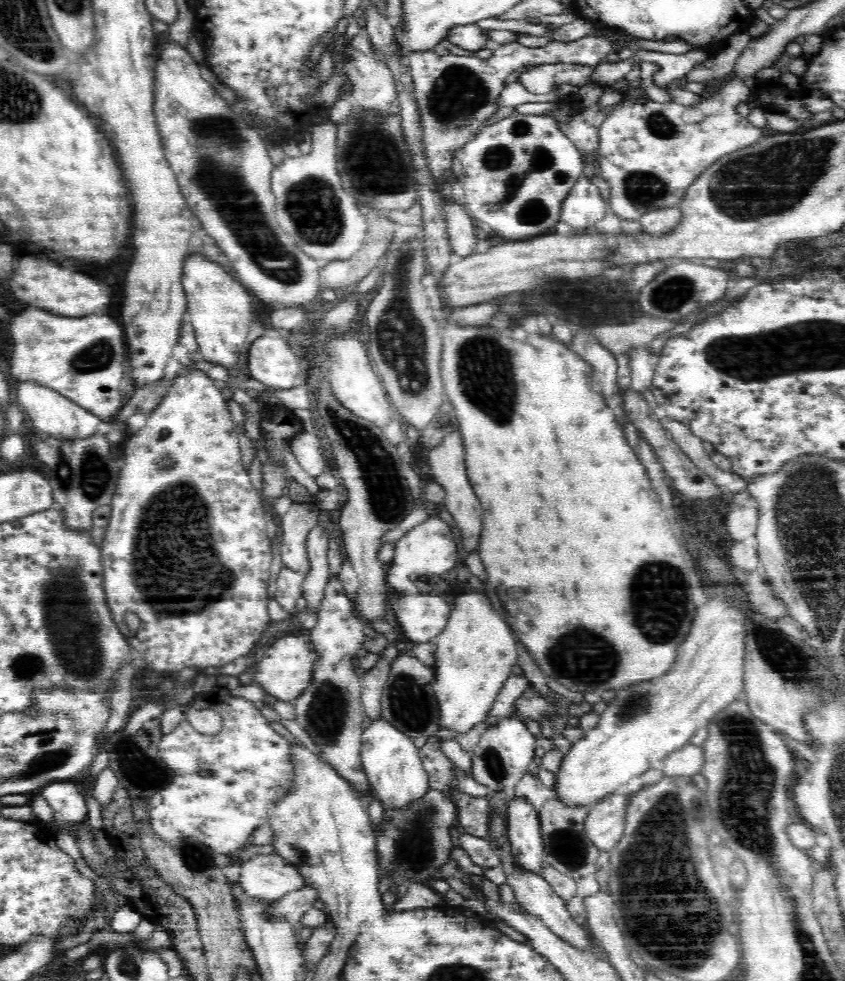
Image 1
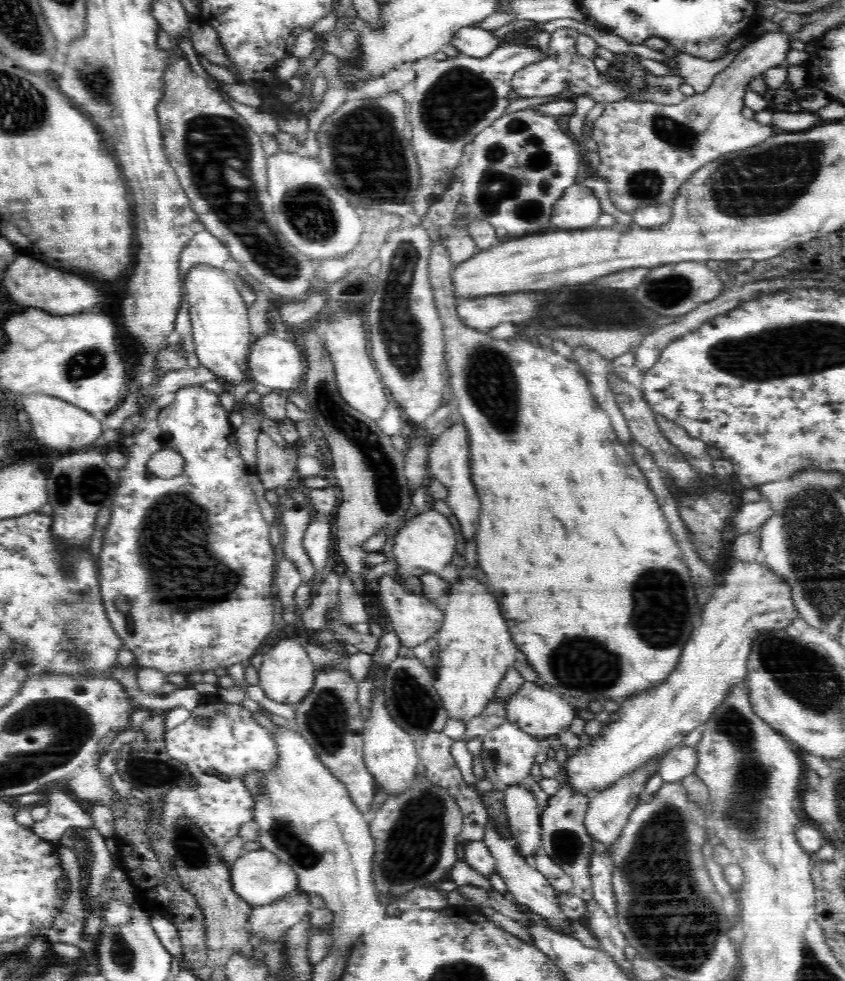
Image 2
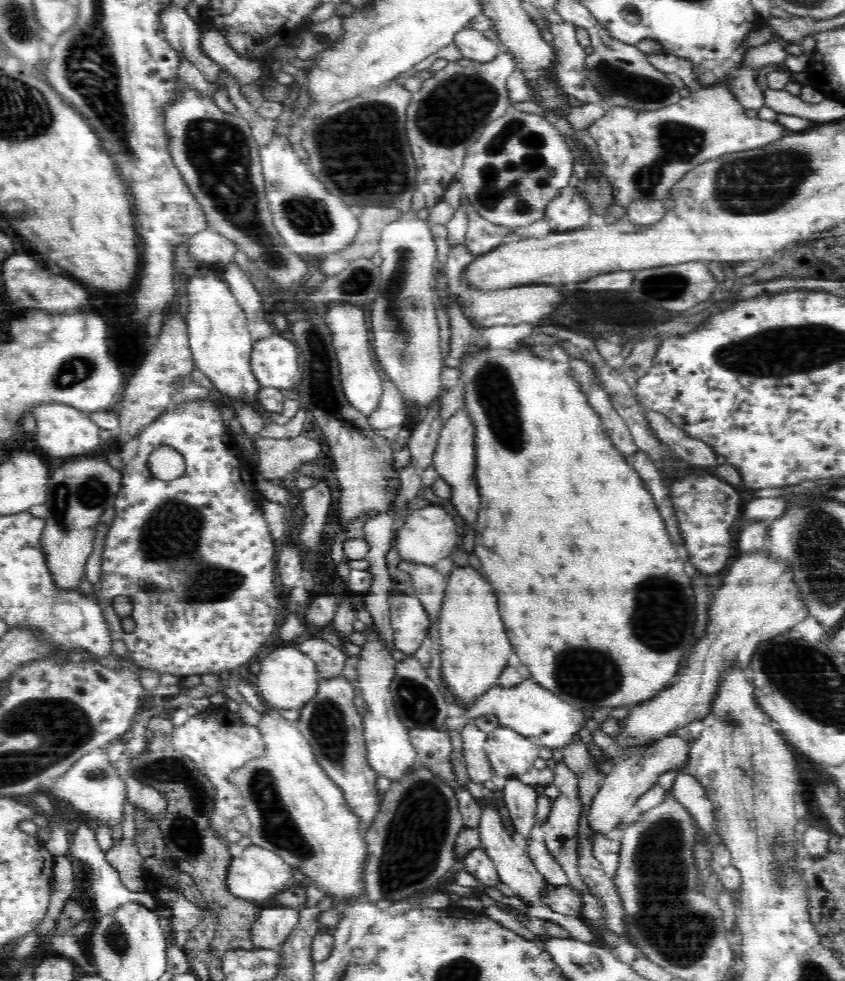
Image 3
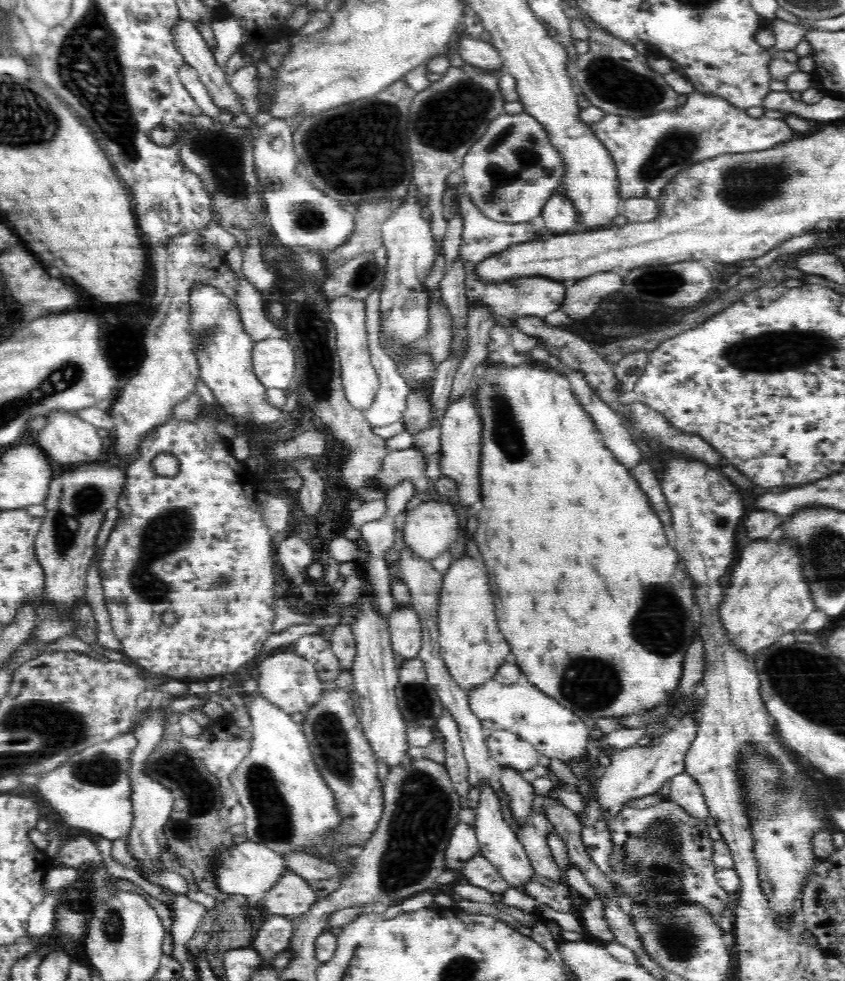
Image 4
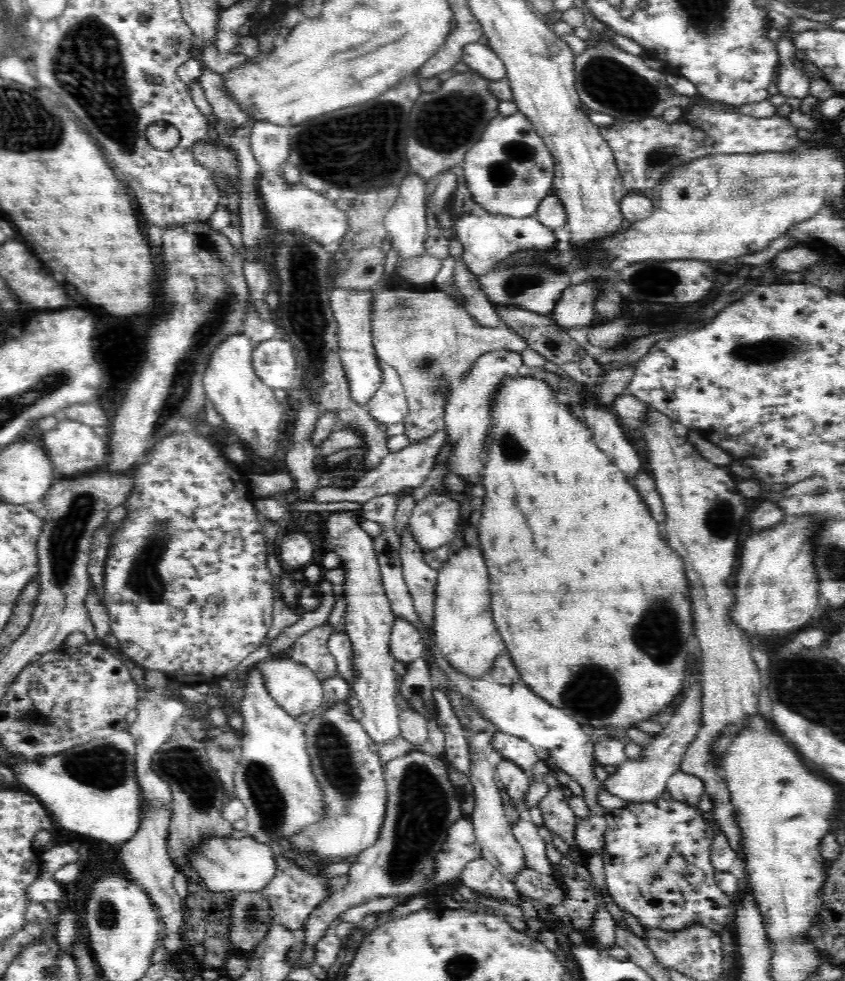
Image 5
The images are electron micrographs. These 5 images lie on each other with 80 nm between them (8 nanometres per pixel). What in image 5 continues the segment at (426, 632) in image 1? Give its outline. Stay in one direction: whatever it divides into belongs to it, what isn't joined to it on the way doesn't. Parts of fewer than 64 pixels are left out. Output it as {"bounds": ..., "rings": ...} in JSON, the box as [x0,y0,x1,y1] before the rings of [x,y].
{"bounds":[390,617,426,664],"rings":[[[395,617],[390,634],[390,653],[394,659],[408,664],[425,653],[426,647],[418,627],[408,623],[408,619]]]}

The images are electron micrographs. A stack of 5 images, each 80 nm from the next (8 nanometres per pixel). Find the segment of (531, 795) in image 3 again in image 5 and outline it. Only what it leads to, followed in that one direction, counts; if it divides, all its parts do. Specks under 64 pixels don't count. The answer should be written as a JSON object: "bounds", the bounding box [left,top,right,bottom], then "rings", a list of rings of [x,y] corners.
{"bounds":[496,759,532,810],"rings":[[[506,759],[502,760],[496,767],[496,776],[500,779],[500,784],[518,810],[532,784],[524,771],[516,763]]]}

